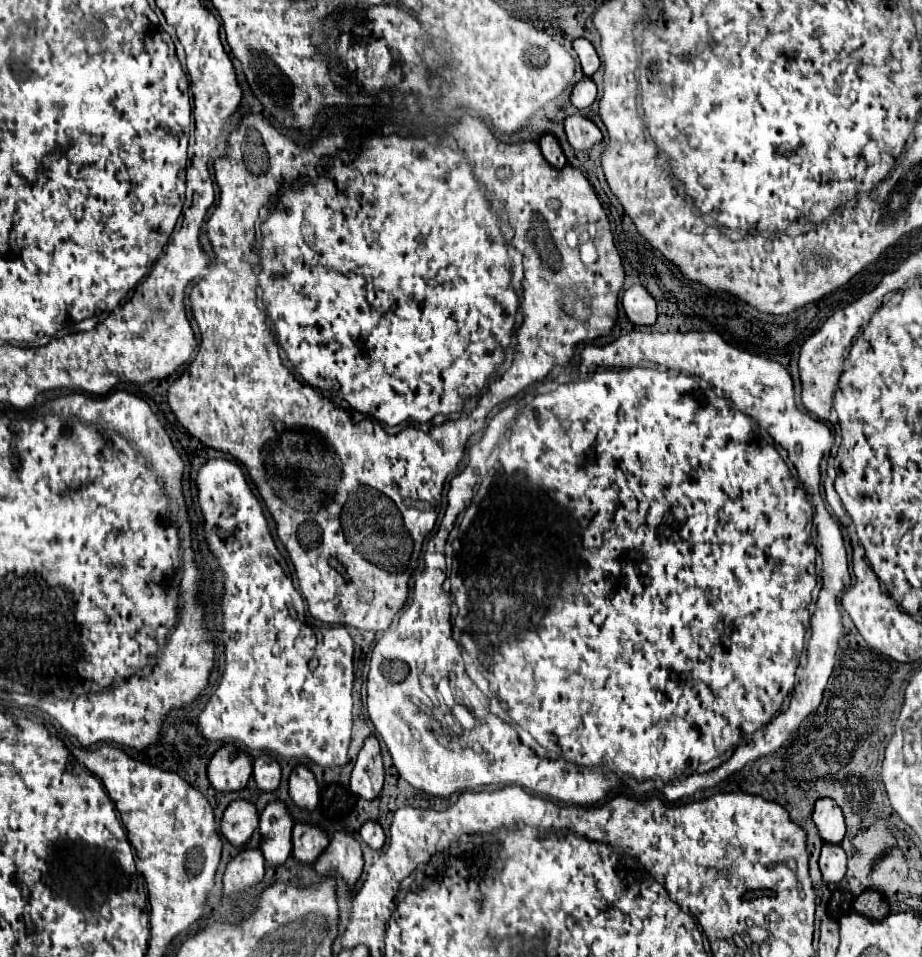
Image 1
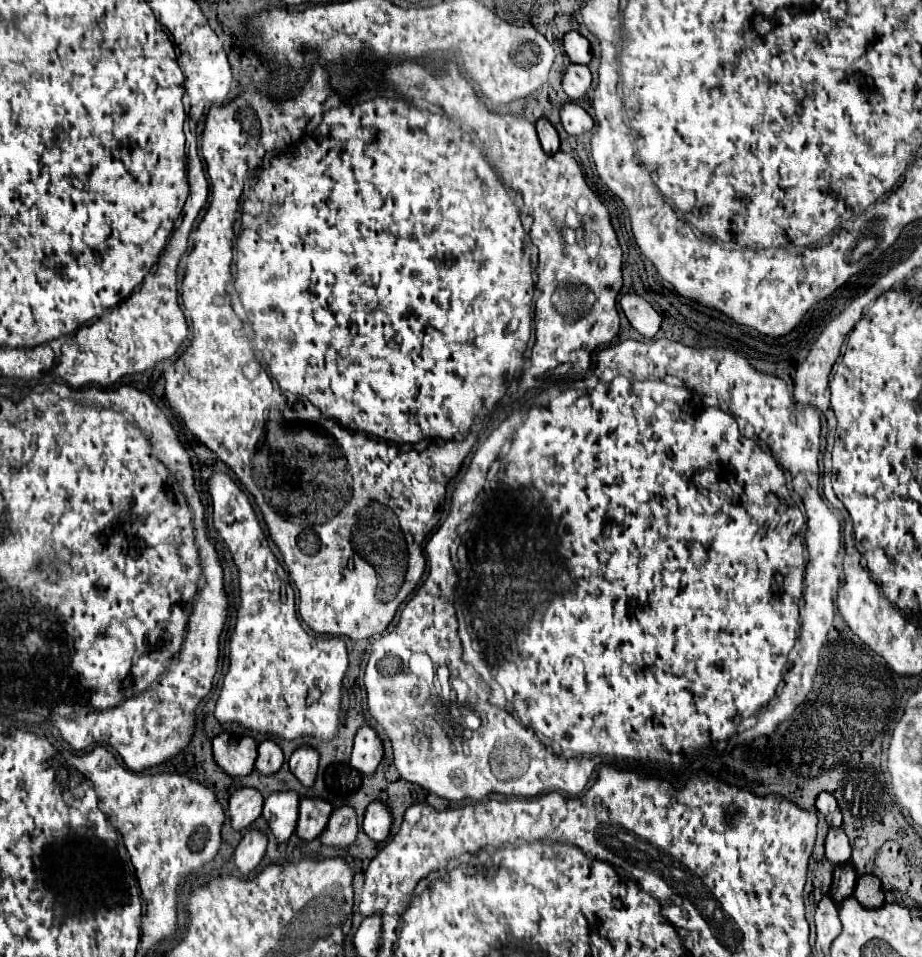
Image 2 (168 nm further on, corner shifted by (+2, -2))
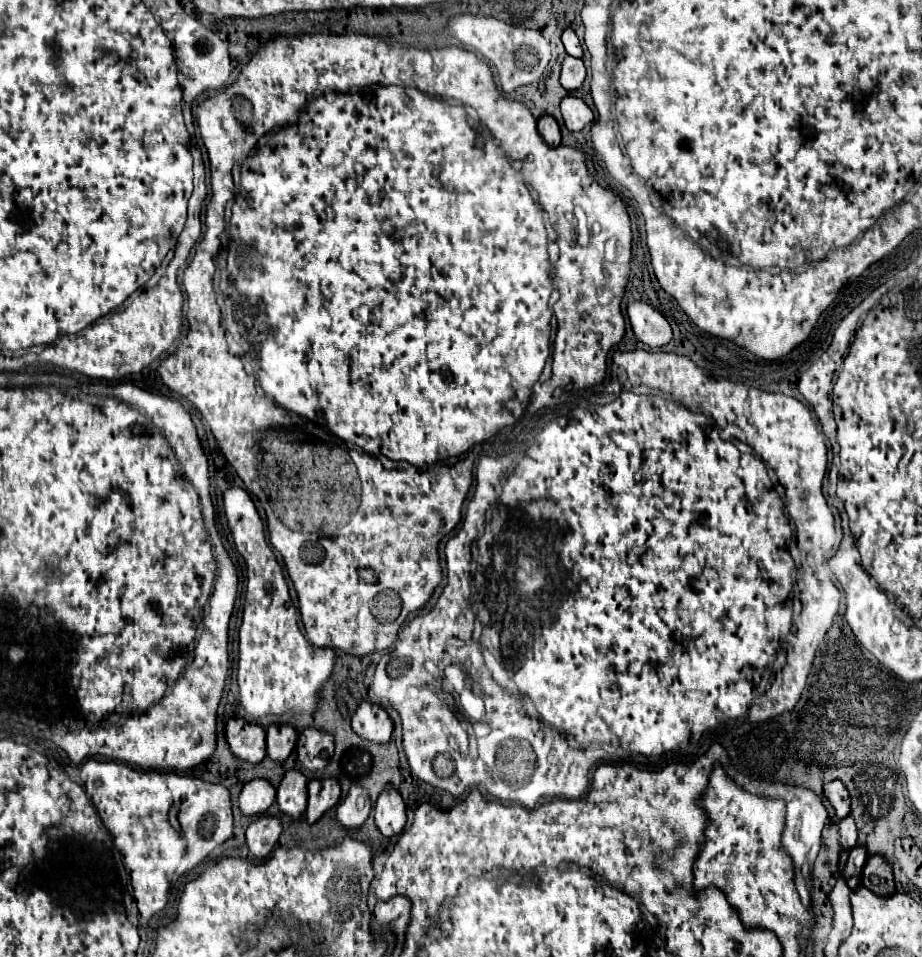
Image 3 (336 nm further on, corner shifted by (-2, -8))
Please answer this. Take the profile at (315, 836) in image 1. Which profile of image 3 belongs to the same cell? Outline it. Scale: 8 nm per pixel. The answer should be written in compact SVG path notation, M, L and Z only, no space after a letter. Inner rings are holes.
M310 781L308 783L308 809L306 809L306 821L312 825L316 823L326 811L338 805L340 799L340 787L328 781Z

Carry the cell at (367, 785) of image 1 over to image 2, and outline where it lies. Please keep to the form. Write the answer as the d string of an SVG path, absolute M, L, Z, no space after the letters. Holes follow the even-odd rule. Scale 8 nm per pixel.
M362 725L356 731L356 739L354 739L352 761L350 761L352 767L364 775L372 775L382 759L382 753L384 753L384 747L376 731L370 725Z

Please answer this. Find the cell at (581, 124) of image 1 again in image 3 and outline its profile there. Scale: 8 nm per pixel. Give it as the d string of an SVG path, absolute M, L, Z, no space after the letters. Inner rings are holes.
M568 95L562 99L562 117L570 131L582 131L594 121L594 115L588 105L576 95Z

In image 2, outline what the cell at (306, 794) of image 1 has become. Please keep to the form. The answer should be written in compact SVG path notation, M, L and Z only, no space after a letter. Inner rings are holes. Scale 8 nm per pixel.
M298 747L290 757L290 769L292 773L302 781L304 787L312 787L312 781L316 779L318 771L318 751L312 747Z

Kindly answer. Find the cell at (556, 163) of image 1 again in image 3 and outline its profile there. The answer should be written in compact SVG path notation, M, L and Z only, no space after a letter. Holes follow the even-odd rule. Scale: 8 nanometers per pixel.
M544 115L538 119L538 133L542 135L542 139L550 145L550 147L558 147L560 145L560 129L558 123L552 115Z

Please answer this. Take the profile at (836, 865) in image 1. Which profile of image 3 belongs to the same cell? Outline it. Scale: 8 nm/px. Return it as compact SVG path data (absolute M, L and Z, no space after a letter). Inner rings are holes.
M848 815L846 819L842 819L840 821L840 847L842 849L852 849L852 847L856 847L856 825L854 825L854 819Z

